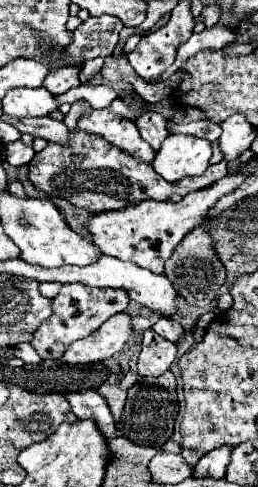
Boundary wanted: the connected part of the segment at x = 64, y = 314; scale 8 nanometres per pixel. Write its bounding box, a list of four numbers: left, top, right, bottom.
[30,284,128,360]

